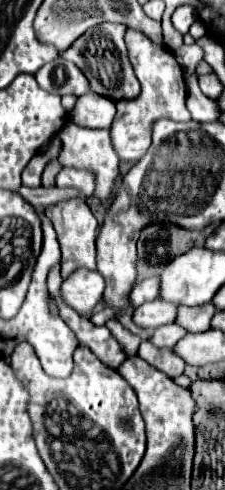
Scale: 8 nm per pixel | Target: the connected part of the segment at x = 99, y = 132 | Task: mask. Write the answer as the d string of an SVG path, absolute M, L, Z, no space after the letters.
M67 121L65 127L57 135L63 143L63 149L59 153L59 163L63 167L75 167L75 169L91 171L95 175L93 197L99 199L99 201L107 201L111 197L115 179L119 175L119 157L115 153L113 145L111 145L109 129L85 129L85 127L79 127L79 125Z

